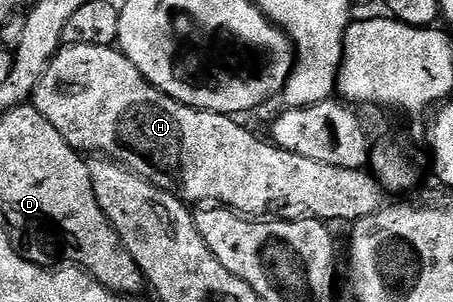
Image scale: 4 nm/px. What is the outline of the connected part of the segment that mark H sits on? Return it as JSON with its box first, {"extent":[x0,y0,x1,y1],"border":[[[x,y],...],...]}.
{"extent":[32,44,388,222],"border":[[[71,44],[59,48],[58,52],[52,58],[48,70],[40,78],[32,97],[33,107],[38,109],[56,130],[75,150],[83,154],[97,154],[99,157],[112,160],[116,164],[121,164],[129,172],[135,172],[140,178],[144,178],[152,186],[156,186],[165,192],[171,192],[180,200],[185,200],[187,205],[202,206],[207,202],[217,202],[221,207],[228,208],[232,212],[237,212],[243,218],[249,218],[251,221],[260,220],[321,220],[331,222],[330,220],[363,220],[372,214],[381,212],[387,203],[388,193],[377,179],[374,180],[369,176],[369,171],[360,168],[341,168],[340,166],[328,166],[328,162],[315,162],[312,158],[304,158],[304,154],[292,154],[283,148],[277,148],[269,139],[261,140],[258,136],[253,136],[248,129],[242,124],[237,124],[233,115],[224,112],[204,112],[200,108],[189,108],[186,104],[176,102],[170,96],[165,96],[158,88],[154,88],[136,66],[117,47],[109,48],[108,46],[76,46]]]}

